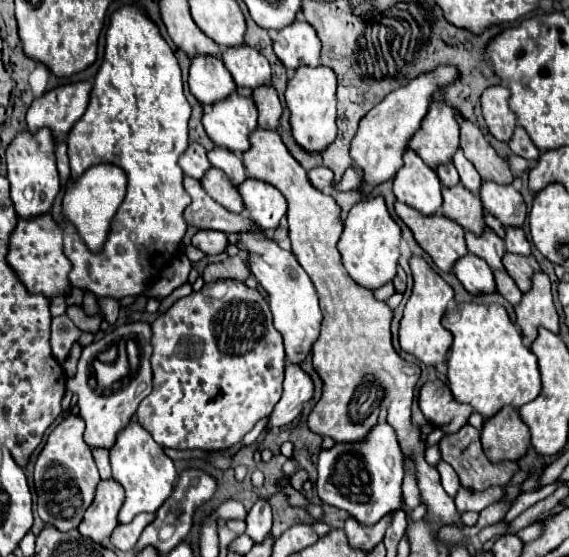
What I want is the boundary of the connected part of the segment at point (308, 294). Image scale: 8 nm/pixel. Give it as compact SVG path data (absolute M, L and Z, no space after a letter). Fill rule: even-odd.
M246 232L240 234L240 238L248 250L248 262L254 278L268 292L268 304L274 316L274 328L284 336L286 358L292 364L302 364L304 358L310 354L312 344L318 338L318 330L322 322L316 290L308 274L304 272L304 268L298 264L298 260L290 252L282 250L274 240L266 238L262 232Z

